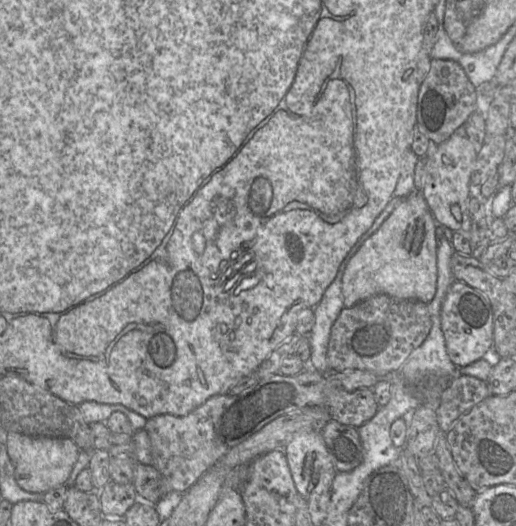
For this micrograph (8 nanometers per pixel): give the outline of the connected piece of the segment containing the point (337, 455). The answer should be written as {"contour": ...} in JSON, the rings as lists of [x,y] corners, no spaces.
{"contour":[[[331,420],[321,431],[337,472],[350,472],[363,460],[358,428]]]}

